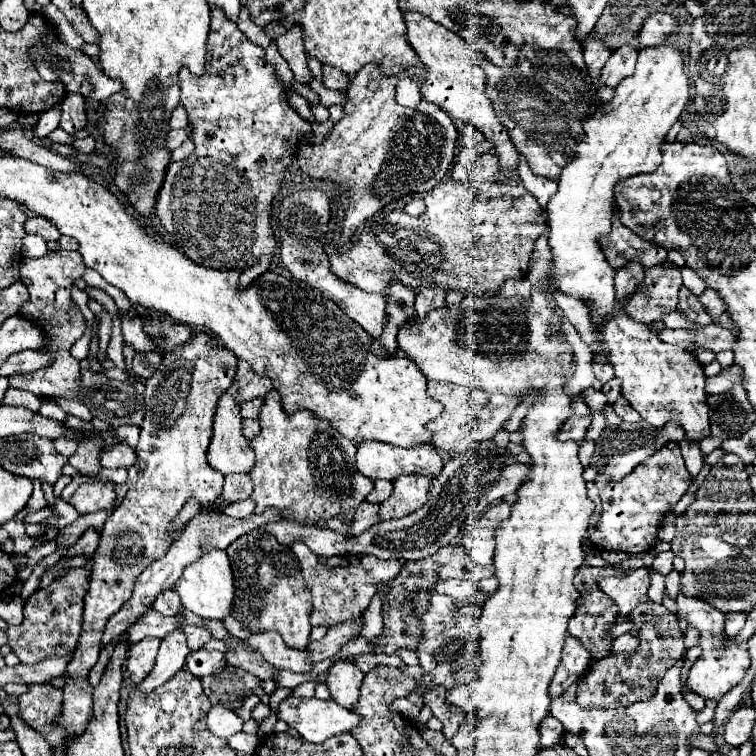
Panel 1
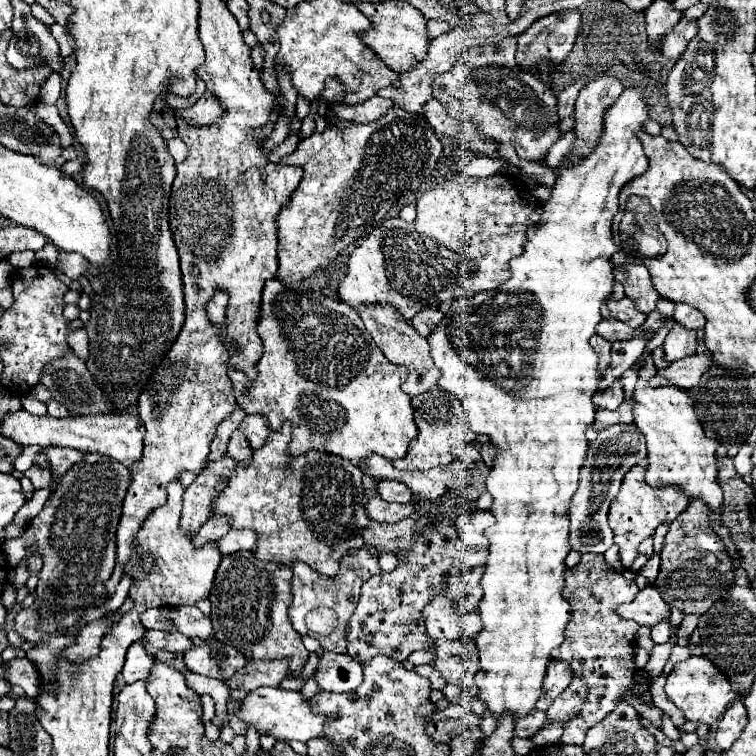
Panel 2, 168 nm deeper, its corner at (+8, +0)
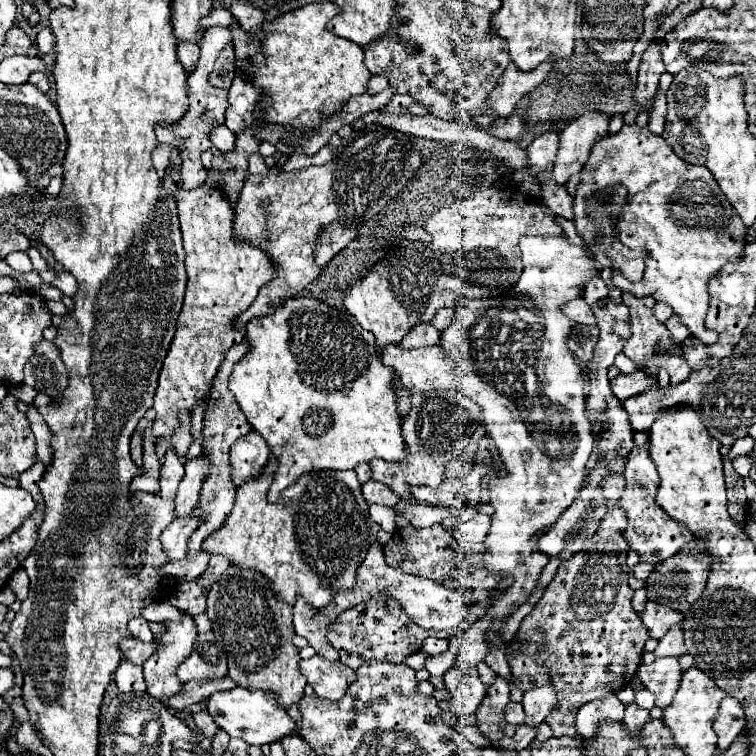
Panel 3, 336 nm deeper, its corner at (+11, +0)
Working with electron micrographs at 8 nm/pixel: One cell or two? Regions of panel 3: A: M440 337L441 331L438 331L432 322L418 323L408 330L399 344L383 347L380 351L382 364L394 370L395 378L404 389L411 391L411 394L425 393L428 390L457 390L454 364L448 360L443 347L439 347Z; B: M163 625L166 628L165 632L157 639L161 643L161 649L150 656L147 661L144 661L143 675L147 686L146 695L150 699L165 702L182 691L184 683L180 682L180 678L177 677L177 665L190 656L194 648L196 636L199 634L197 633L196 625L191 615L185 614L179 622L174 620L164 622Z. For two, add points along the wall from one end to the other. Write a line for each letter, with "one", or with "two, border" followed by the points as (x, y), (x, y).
A: two, border (398, 344), (403, 348), (438, 345)
B: one

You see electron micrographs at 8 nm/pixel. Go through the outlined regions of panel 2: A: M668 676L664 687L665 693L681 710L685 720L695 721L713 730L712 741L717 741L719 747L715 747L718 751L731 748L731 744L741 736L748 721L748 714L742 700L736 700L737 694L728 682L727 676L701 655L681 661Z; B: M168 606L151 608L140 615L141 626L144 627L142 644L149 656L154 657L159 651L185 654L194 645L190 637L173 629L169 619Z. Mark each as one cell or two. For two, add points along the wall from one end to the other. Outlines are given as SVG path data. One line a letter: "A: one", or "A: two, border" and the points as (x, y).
A: two, border (736, 700), (724, 711), (712, 729)
B: two, border (172, 629), (158, 629), (144, 630)

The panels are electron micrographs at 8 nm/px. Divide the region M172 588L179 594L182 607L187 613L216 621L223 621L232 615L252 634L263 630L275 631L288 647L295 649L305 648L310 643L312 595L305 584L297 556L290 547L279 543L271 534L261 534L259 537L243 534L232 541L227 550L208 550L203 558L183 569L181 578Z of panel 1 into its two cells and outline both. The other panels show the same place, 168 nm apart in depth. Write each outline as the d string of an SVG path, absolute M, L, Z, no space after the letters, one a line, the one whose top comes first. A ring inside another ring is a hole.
M243 534L229 544L226 552L236 586L232 617L238 619L252 634L263 630L272 630L281 635L283 642L288 647L300 649L308 646L312 630L310 622L312 595L307 588L307 584L305 584L300 563L292 549L279 543L276 537L271 534L261 534L259 537L252 536L252 534Z
M210 549L203 558L183 569L183 574L172 587L179 594L182 607L187 613L203 619L223 621L234 610L236 594L235 579L226 550Z

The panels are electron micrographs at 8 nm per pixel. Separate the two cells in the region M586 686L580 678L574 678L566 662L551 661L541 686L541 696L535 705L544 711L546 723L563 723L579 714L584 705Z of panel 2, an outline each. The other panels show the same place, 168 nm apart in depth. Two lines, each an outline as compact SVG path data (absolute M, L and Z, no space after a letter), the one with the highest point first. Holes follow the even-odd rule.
M551 661L541 686L541 696L535 705L539 711L547 711L553 700L567 688L574 676L566 662Z
M573 678L570 685L553 700L550 707L544 712L545 724L550 721L565 724L568 719L575 717L584 705L584 696L586 696L584 681L580 678Z

